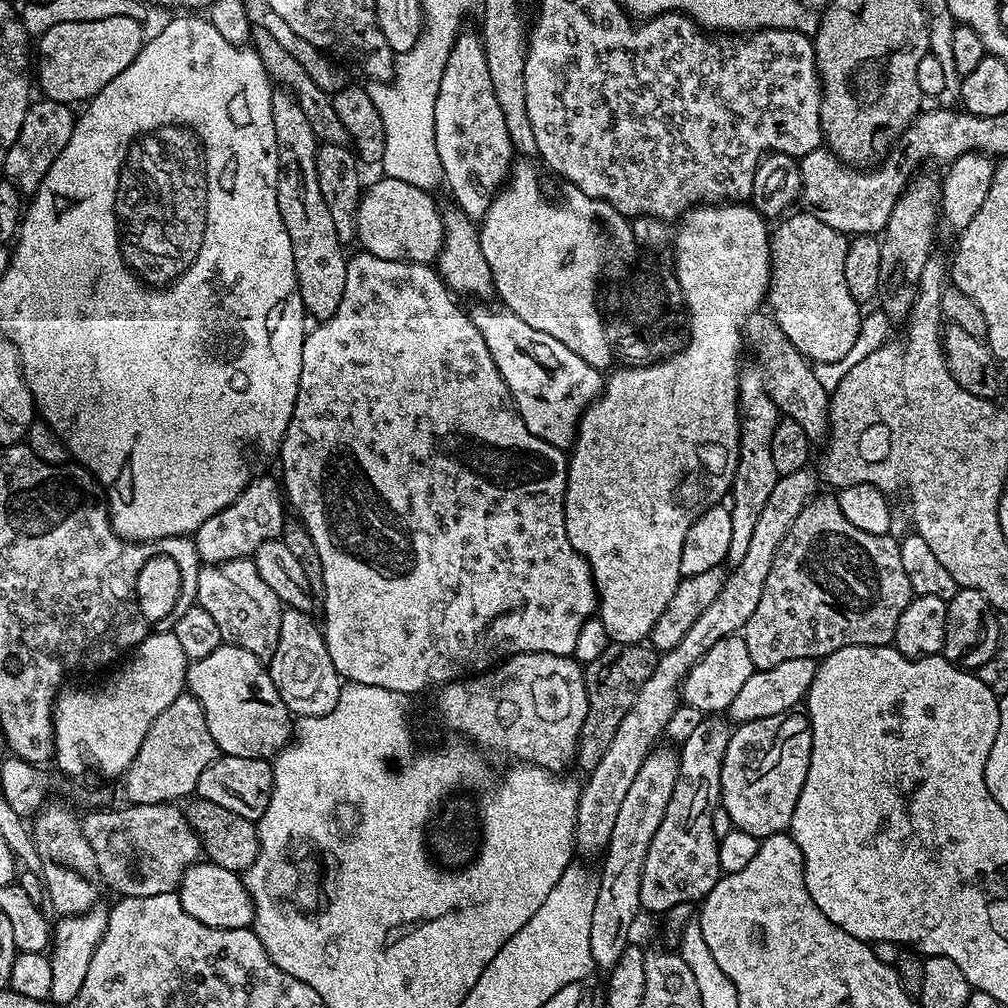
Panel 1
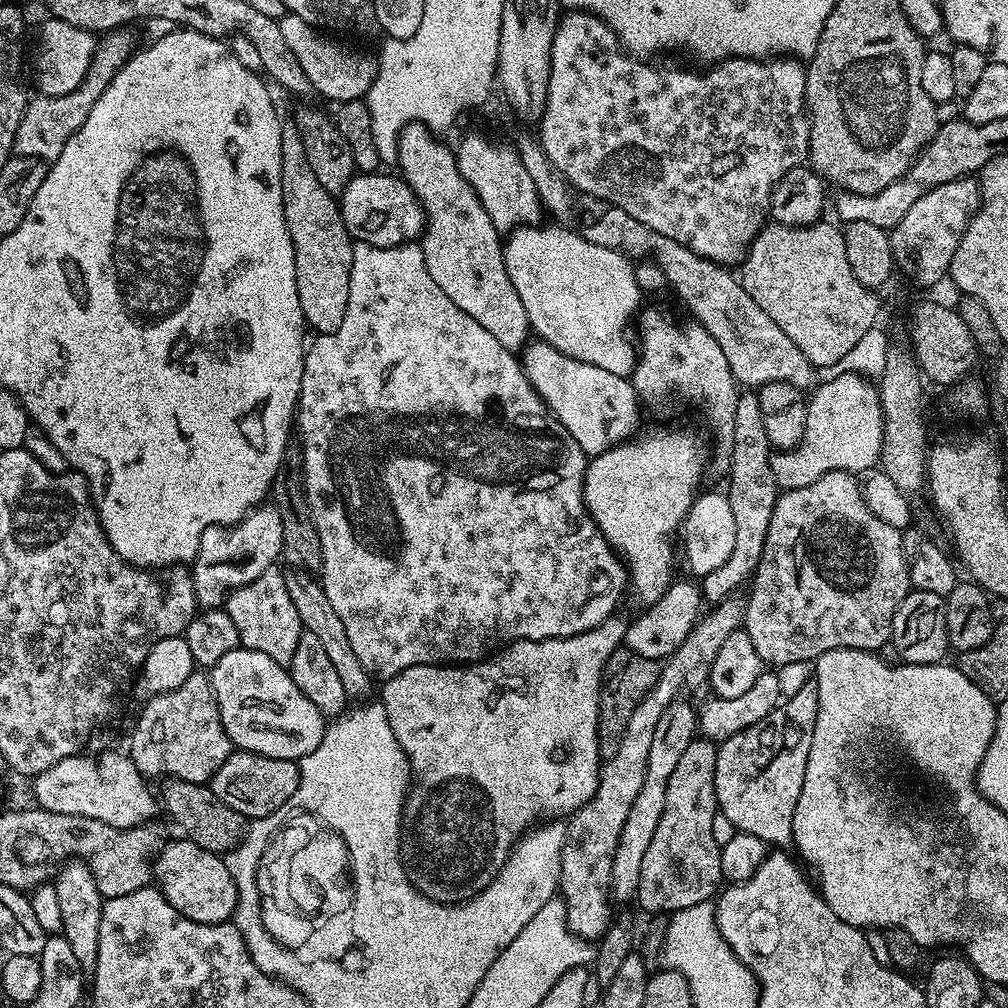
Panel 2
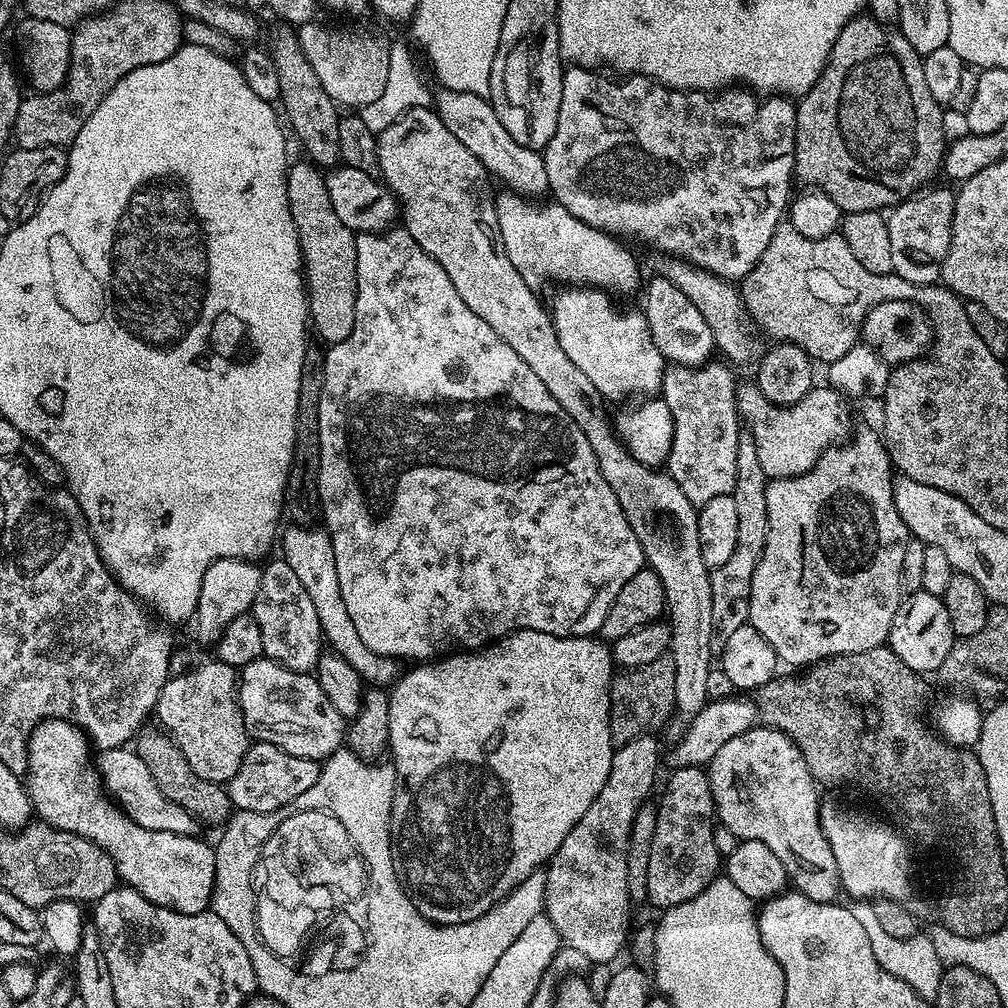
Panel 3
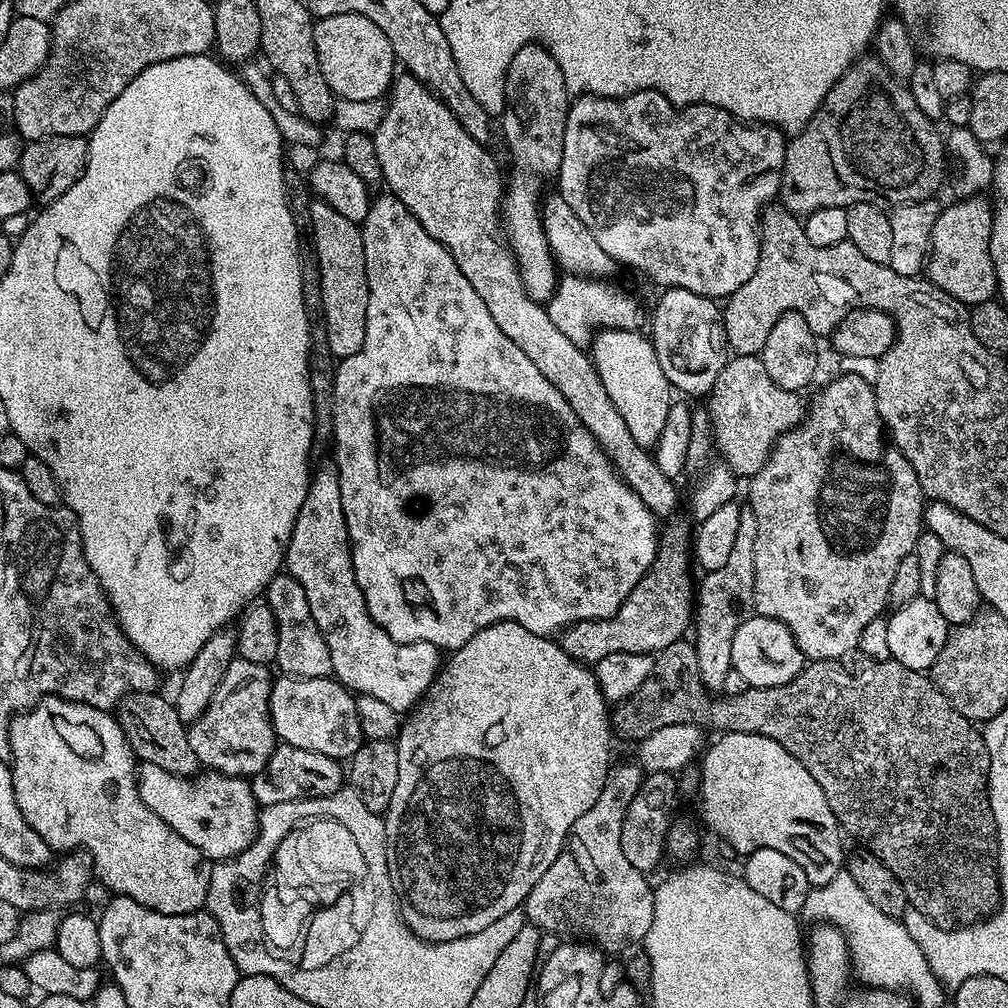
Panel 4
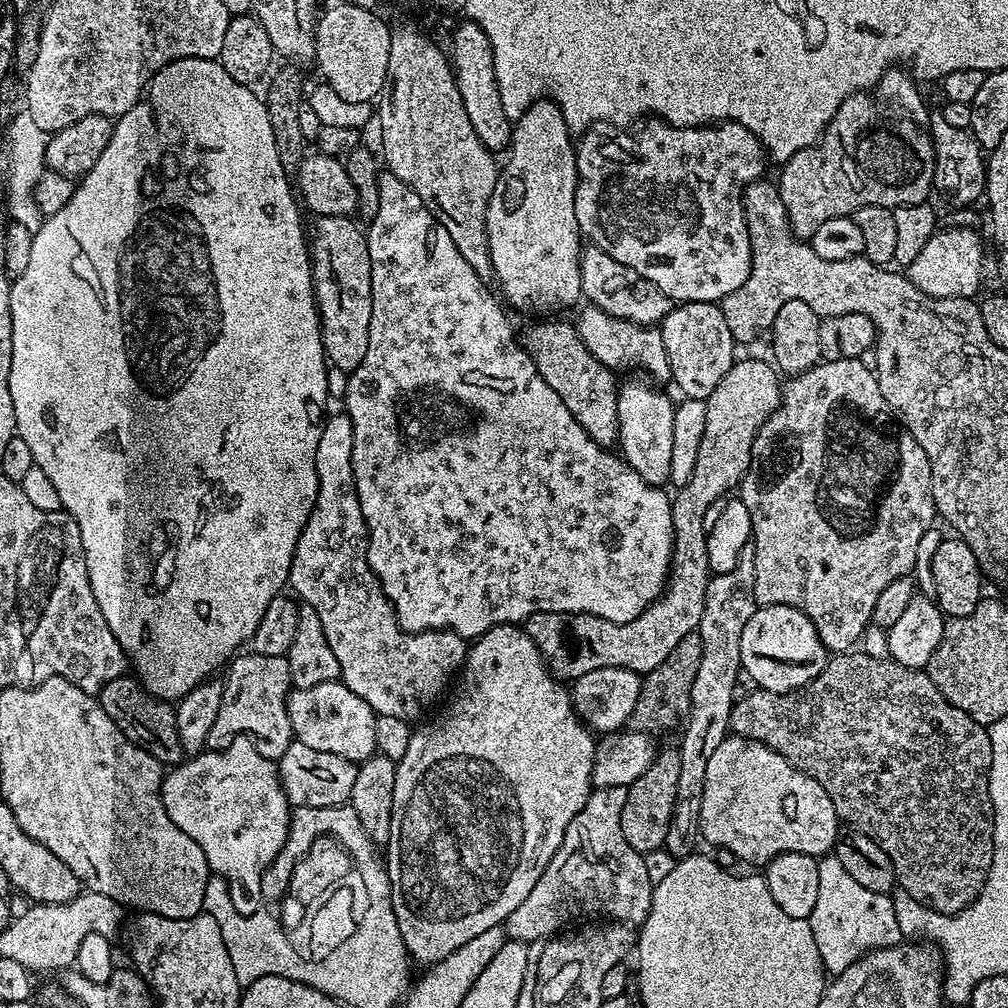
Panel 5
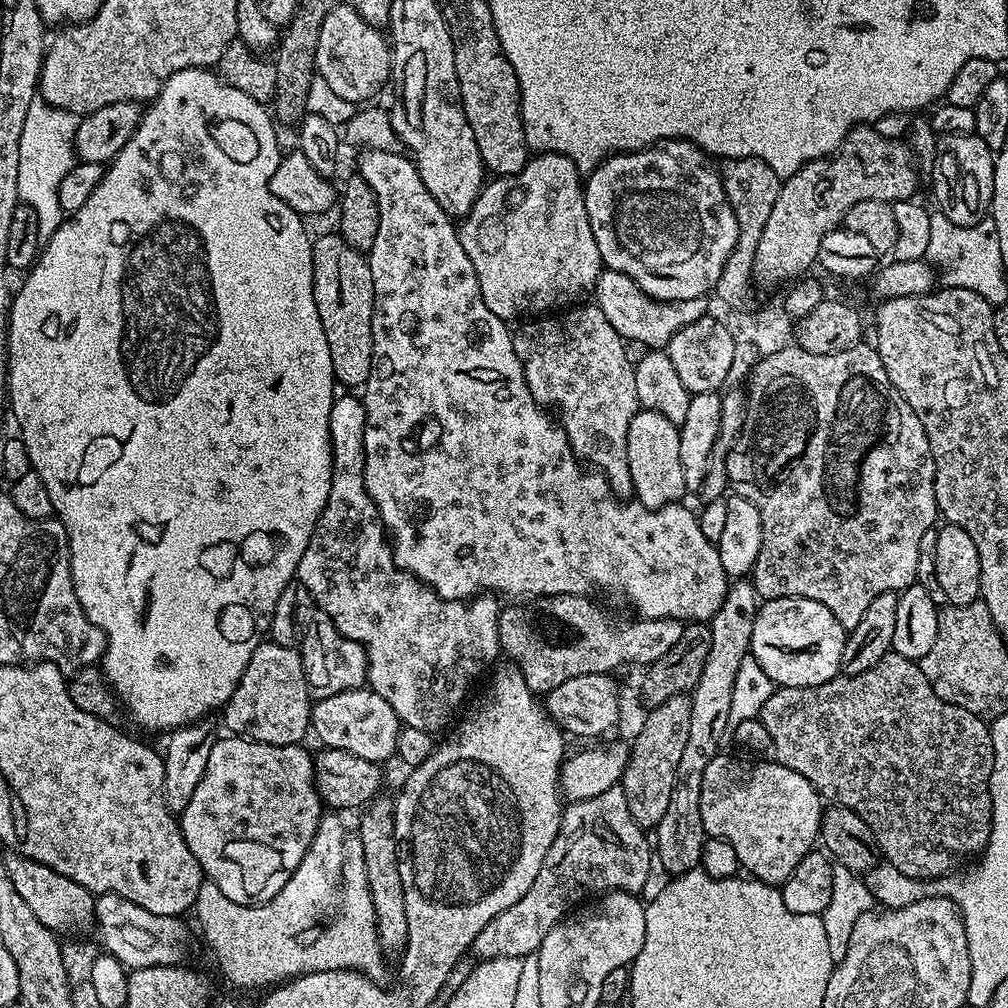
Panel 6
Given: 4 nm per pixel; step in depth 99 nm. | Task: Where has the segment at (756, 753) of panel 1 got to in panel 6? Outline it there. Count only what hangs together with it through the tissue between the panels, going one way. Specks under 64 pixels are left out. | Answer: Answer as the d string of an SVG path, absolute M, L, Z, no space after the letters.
M717 754L710 762L710 766L706 766L706 774L702 774L702 802L700 803L702 826L704 827L705 833L707 833L711 839L725 840L726 842L730 842L730 846L734 846L734 854L738 854L738 862L740 863L741 869L743 869L749 877L761 880L764 884L780 886L783 885L785 880L790 878L790 874L794 872L794 866L798 866L798 862L802 862L802 858L806 858L806 854L813 851L814 845L817 843L820 834L822 797L809 780L802 778L802 774L790 770L785 764L773 762L771 759L769 759L770 761L764 760L768 758L748 759L752 760L739 760L736 756Z

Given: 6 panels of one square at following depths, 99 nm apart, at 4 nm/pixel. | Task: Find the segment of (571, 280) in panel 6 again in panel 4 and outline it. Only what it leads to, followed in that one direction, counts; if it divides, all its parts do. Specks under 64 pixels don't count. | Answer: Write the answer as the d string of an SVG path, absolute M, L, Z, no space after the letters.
M533 42L514 54L504 74L504 98L504 140L512 151L517 168L523 173L510 180L502 197L502 228L506 233L506 243L516 258L526 294L547 302L556 291L558 265L544 233L542 191L527 176L555 177L559 173L570 107L570 93L564 87L564 75L547 48Z

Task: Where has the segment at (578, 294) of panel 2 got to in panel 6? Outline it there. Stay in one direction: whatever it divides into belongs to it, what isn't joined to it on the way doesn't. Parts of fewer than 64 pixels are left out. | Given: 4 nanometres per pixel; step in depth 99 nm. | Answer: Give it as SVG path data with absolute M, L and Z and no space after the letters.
M641 410L634 414L630 422L630 430L626 433L626 454L630 462L630 478L635 499L647 508L661 508L667 504L677 503L680 495L685 495L684 475L680 461L680 430L677 424L670 422L670 418L662 418L662 414Z

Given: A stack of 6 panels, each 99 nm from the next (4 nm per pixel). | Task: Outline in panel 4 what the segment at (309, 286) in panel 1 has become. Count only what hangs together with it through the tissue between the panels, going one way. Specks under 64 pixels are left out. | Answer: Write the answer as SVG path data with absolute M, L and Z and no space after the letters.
M316 198L310 206L314 222L312 244L316 247L321 266L322 303L325 307L327 341L336 358L353 356L362 350L366 338L366 250L362 246L360 225L350 222L334 206Z

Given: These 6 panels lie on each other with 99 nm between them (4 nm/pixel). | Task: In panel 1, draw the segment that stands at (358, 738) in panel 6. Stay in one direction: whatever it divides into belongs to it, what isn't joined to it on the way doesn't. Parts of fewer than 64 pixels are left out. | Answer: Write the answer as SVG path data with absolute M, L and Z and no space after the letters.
M221 642L214 654L206 654L206 658L191 661L186 688L191 696L200 702L206 714L206 726L210 726L210 738L214 738L217 749L223 755L254 759L272 758L288 747L293 739L294 717L278 694L278 686L274 686L265 661L250 654L250 650L242 650L242 646Z

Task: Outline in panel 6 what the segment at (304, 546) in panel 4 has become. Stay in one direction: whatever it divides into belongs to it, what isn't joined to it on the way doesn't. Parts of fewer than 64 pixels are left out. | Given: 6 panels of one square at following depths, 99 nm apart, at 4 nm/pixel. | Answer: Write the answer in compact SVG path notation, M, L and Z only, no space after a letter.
M356 394L344 395L348 396L337 395L333 399L330 410L330 498L318 518L306 554L302 554L302 562L298 562L296 580L310 590L313 605L324 611L326 619L334 622L348 640L360 645L368 662L367 687L382 694L382 698L394 706L401 725L421 734L433 734L447 726L448 719L463 702L468 687L497 663L502 652L498 634L501 605L496 604L497 597L492 594L481 594L467 602L444 600L428 585L396 565L385 526L364 485L364 401Z

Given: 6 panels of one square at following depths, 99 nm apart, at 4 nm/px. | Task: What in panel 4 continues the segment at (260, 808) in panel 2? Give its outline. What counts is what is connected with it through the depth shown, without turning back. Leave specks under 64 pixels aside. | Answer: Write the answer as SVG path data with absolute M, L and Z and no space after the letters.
M282 742L272 752L267 766L250 783L257 805L265 808L286 801L309 800L334 794L339 788L345 787L346 772L341 761Z

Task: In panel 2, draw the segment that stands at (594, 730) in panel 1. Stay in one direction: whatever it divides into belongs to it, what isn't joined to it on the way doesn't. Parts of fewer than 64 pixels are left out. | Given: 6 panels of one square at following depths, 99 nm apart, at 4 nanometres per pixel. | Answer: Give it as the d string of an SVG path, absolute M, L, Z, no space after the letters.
M623 646L616 648L614 654L610 654L604 667L604 676L600 680L600 709L598 710L598 742L604 760L614 758L626 734L630 716L640 705L642 698L646 698L646 694L650 694L652 687L658 682L661 669L661 661L642 658Z

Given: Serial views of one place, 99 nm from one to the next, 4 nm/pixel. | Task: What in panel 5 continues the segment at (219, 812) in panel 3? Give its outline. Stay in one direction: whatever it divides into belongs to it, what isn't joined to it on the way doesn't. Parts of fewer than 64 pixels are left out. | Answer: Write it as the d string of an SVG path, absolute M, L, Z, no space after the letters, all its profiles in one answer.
M128 674L108 680L98 693L98 699L102 710L110 714L114 726L118 726L118 730L126 734L130 742L146 750L146 754L160 761L161 765L175 766L185 759L182 744L178 742L175 707L167 700L157 700L150 695L139 680Z

